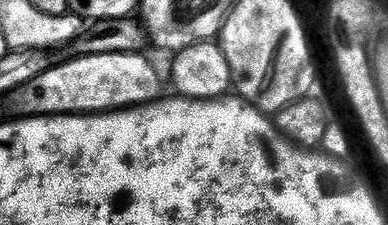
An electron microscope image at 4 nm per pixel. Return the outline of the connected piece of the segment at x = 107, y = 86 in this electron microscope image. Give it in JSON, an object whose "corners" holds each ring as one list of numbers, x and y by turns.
{"corners":[[104,53,103,55,79,54,78,59,70,59,67,63,47,66,32,81,20,88,22,107,27,116,45,117,48,115,101,115,107,111,124,111,127,107,142,107,146,103,155,102,163,94,162,79,158,71,145,59,145,54]]}

